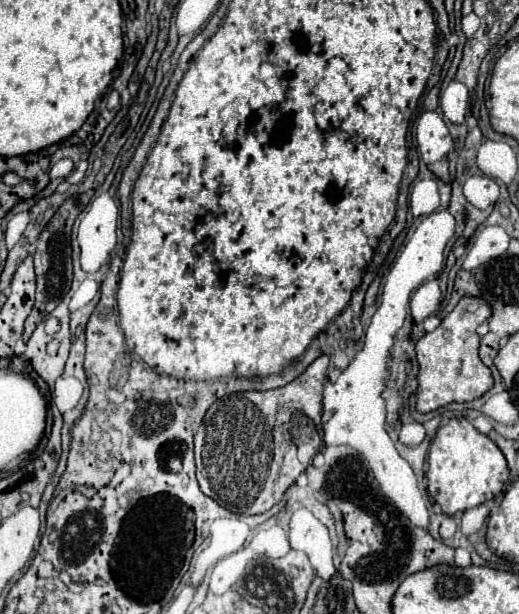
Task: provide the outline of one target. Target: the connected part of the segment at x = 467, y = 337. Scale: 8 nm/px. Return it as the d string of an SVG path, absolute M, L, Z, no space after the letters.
M462 297L460 303L442 319L442 323L436 327L436 331L426 333L418 343L416 343L416 359L418 359L418 389L416 389L416 411L418 413L430 413L438 407L444 407L452 401L458 403L468 403L478 397L482 397L490 387L492 387L492 373L490 369L480 361L478 357L478 345L480 337L476 335L476 327L482 325L490 317L492 309L484 299L472 299L472 297Z

